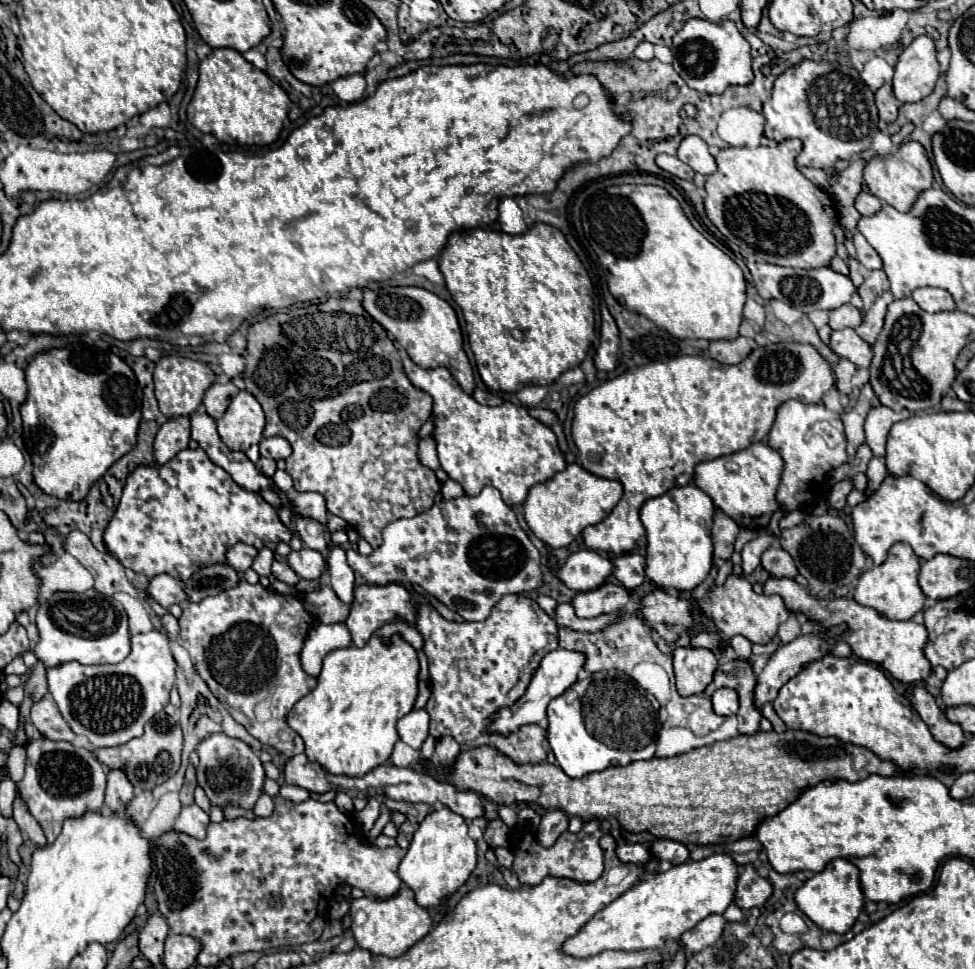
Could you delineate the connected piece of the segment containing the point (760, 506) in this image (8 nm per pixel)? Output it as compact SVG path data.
M758 442L730 456L700 462L694 468L694 484L712 498L716 510L724 510L724 514L736 518L736 524L740 528L764 530L772 514L778 510L778 502L774 496L780 484L782 466L784 462L780 454L770 446Z

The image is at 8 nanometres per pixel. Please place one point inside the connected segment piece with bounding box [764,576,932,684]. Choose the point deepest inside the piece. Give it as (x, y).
(898, 647)

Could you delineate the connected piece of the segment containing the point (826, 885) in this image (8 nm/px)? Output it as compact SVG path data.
M834 858L826 864L822 872L816 872L796 890L796 904L818 928L838 934L848 932L864 908L864 894L858 882L858 868L846 858Z

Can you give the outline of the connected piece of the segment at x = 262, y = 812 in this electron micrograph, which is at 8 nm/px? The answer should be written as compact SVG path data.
M262 793L254 807L254 814L259 817L269 817L274 810L273 799L266 793Z

